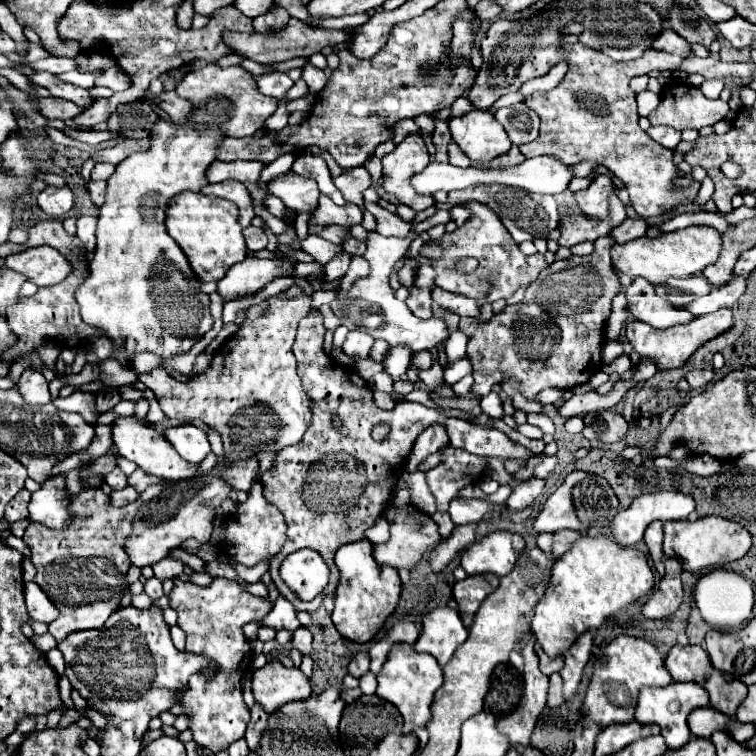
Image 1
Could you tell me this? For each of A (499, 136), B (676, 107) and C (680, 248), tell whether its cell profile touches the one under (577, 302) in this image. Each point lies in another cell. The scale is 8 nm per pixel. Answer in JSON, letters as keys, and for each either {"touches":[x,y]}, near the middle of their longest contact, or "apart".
{"A":"apart","B":"apart","C":{"touches":[610,256]}}

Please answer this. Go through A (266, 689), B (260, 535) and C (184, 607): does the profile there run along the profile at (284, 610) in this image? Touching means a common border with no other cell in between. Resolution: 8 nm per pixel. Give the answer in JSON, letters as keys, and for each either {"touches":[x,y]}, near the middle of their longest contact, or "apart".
{"A":"apart","B":"apart","C":{"touches":[265,615]}}

